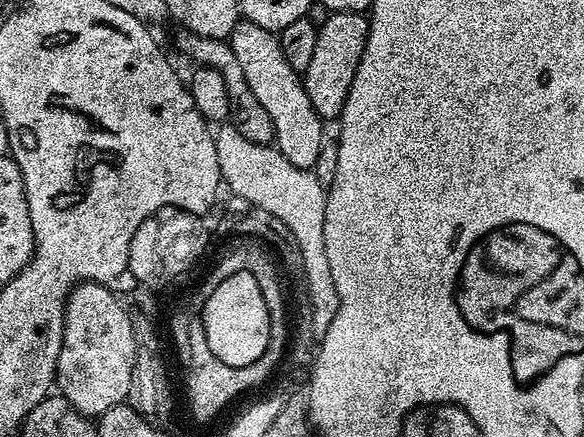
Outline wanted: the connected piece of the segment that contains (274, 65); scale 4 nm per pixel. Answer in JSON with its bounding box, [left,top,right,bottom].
[228,18,324,169]

